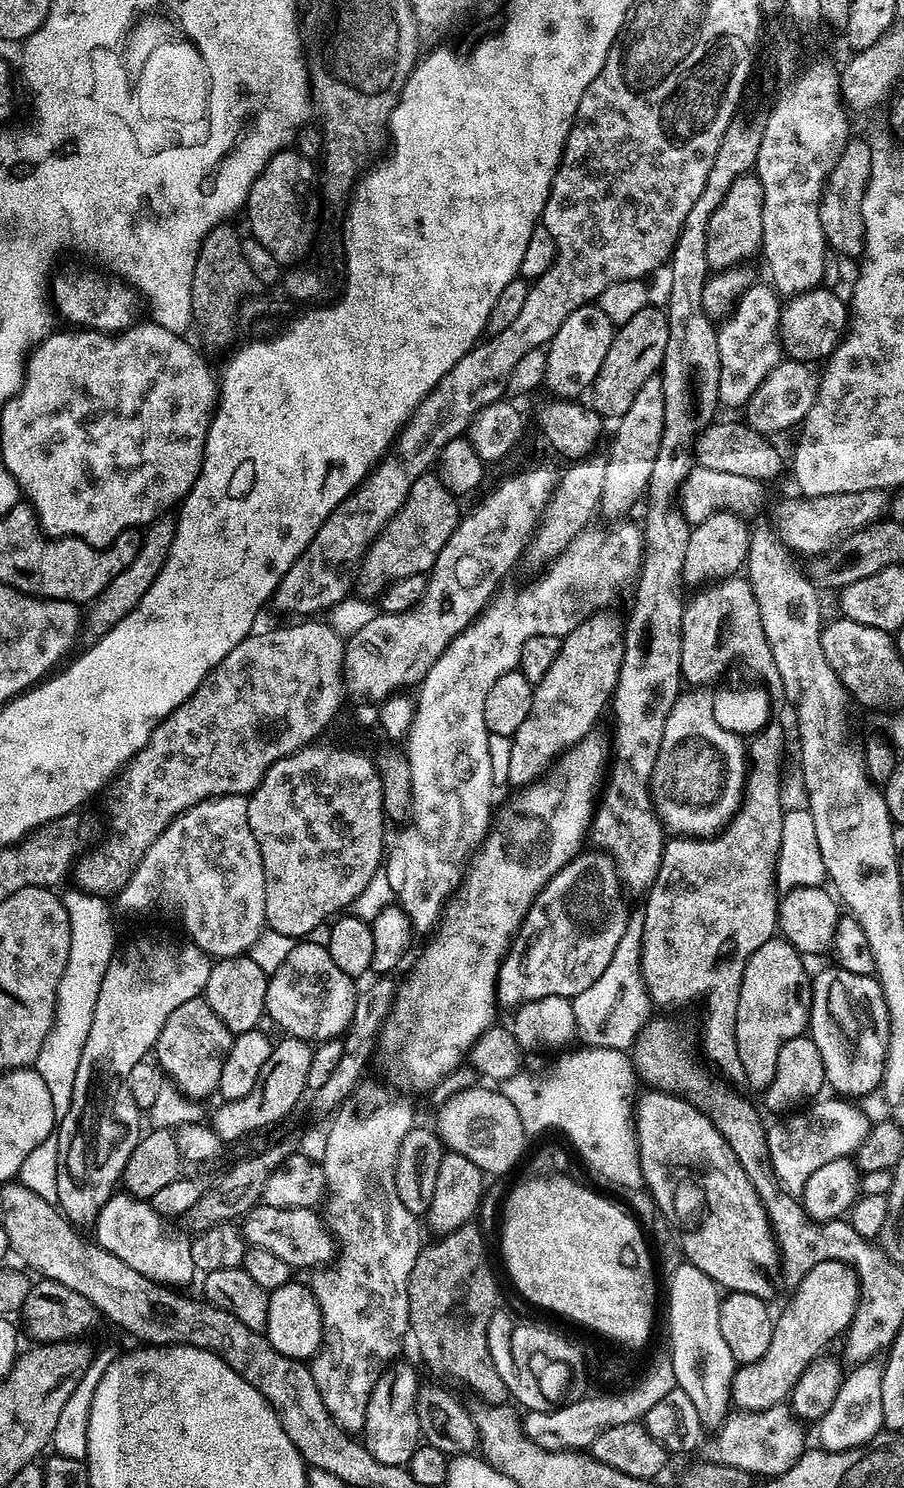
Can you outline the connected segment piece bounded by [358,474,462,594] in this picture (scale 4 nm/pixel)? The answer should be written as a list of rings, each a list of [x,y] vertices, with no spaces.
[[[425,474],[419,476],[414,482],[414,486],[408,491],[408,501],[400,507],[400,511],[385,526],[385,528],[376,535],[368,551],[364,553],[364,559],[358,565],[358,586],[366,586],[366,594],[374,594],[374,580],[381,580],[384,585],[389,581],[386,574],[406,574],[406,578],[414,576],[424,576],[431,572],[436,559],[441,550],[446,546],[446,542],[451,540],[456,525],[460,522],[462,508],[459,508],[457,497],[448,492],[446,486],[442,484],[436,474]]]

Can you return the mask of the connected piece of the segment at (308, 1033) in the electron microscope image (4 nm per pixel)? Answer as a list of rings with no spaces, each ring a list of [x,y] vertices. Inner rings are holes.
[[[312,942],[297,943],[282,962],[282,966],[278,966],[278,970],[269,975],[264,1011],[267,1019],[269,1021],[272,1019],[291,1039],[309,1042],[335,1041],[343,1037],[352,1025],[358,999],[357,981],[353,977],[342,974],[342,970],[338,970],[334,958],[330,958],[328,949],[323,943],[308,943]]]

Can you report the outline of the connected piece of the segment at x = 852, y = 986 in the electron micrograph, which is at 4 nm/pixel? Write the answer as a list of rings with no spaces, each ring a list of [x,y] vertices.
[[[840,974],[837,980],[832,980],[828,984],[828,980],[824,976],[815,977],[812,985],[812,1019],[810,1021],[810,1037],[814,1045],[818,1048],[818,1053],[822,1056],[822,1063],[825,1067],[825,1078],[827,1087],[833,1093],[839,1094],[844,1098],[856,1098],[854,1096],[868,1096],[872,1091],[879,1089],[884,1082],[884,1067],[886,1066],[886,1054],[888,1053],[888,1011],[886,1010],[886,1002],[884,995],[880,989],[880,984],[877,980],[870,976],[849,976]]]

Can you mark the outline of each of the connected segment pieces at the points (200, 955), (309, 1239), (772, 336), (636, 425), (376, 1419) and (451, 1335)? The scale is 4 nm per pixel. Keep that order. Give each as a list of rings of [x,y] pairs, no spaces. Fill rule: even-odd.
[[[140,940],[128,945],[108,963],[106,975],[102,978],[98,1002],[95,1003],[94,1022],[83,1047],[82,1059],[75,1075],[74,1098],[71,1108],[60,1122],[60,1132],[68,1136],[62,1150],[61,1171],[58,1178],[58,1206],[67,1218],[77,1225],[93,1225],[107,1204],[115,1195],[143,1130],[142,1110],[134,1100],[130,1088],[130,1073],[138,1062],[144,1060],[154,1049],[167,1018],[183,1003],[199,999],[210,978],[213,959],[196,944],[170,944],[156,940]]]
[[[265,1204],[257,1205],[254,1215],[245,1221],[243,1234],[245,1241],[255,1248],[269,1250],[286,1262],[293,1270],[300,1268],[322,1268],[335,1261],[338,1245],[334,1235],[327,1228],[325,1219],[311,1208],[280,1208]]]
[[[756,288],[737,299],[734,312],[740,316],[748,316],[744,320],[744,329],[729,344],[720,344],[721,381],[718,382],[718,400],[725,408],[743,409],[748,405],[752,395],[763,384],[763,380],[774,371],[782,360],[780,346],[780,313],[781,309],[771,308],[768,300],[760,296]]]
[[[653,378],[644,383],[630,410],[620,417],[615,428],[612,449],[606,453],[606,486],[600,499],[604,506],[632,504],[644,491],[649,491],[651,472],[654,470],[654,462],[659,458],[663,436],[663,386],[659,379]]]
[[[402,1361],[393,1363],[376,1383],[367,1406],[364,1431],[364,1445],[370,1455],[383,1465],[400,1467],[409,1465],[422,1438],[416,1404],[420,1381],[415,1370]]]
[[[475,1223],[464,1224],[458,1230],[441,1235],[437,1244],[421,1247],[418,1262],[414,1262],[414,1274],[410,1274],[410,1329],[411,1339],[416,1339],[420,1356],[436,1372],[445,1372],[461,1380],[472,1392],[477,1392],[485,1404],[502,1404],[509,1399],[508,1387],[502,1382],[502,1374],[492,1361],[488,1345],[490,1318],[498,1311],[496,1304],[496,1276],[488,1261],[488,1248],[484,1236]]]

